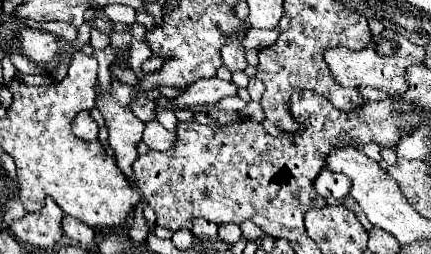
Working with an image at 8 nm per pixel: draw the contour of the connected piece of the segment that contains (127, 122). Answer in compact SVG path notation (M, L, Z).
M113 81L113 91L105 97L97 97L97 109L105 117L109 129L109 147L115 151L115 161L121 173L135 185L133 163L137 159L137 143L143 137L143 123L129 111L129 99L137 97L135 87Z

